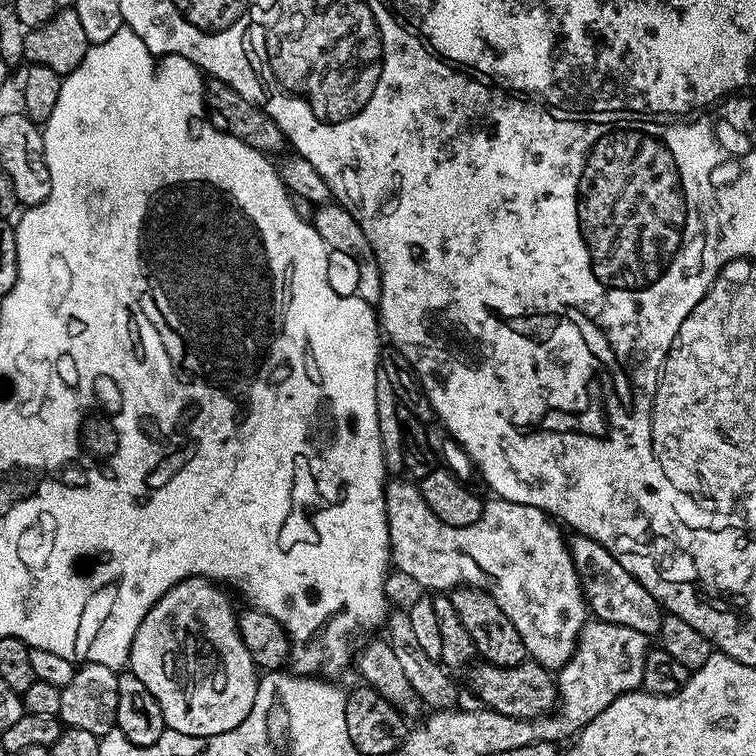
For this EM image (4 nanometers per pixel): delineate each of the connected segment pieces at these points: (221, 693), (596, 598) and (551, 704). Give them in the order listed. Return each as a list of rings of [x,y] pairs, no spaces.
[[[205,576],[178,582],[142,618],[127,667],[158,698],[165,725],[178,734],[213,736],[234,730],[250,714],[258,669],[236,625],[237,609],[221,585]]]
[[[573,535],[570,540],[572,560],[584,586],[584,599],[588,601],[591,615],[596,620],[605,620],[608,624],[630,626],[630,630],[638,630],[646,637],[657,635],[662,626],[665,613],[660,604],[635,580],[630,573],[614,558],[612,552],[607,552],[596,540],[589,536]]]
[[[523,660],[518,666],[503,668],[487,662],[477,663],[477,668],[468,676],[472,692],[481,700],[485,709],[519,720],[539,720],[555,709],[558,703],[558,680],[549,669],[535,660]]]

